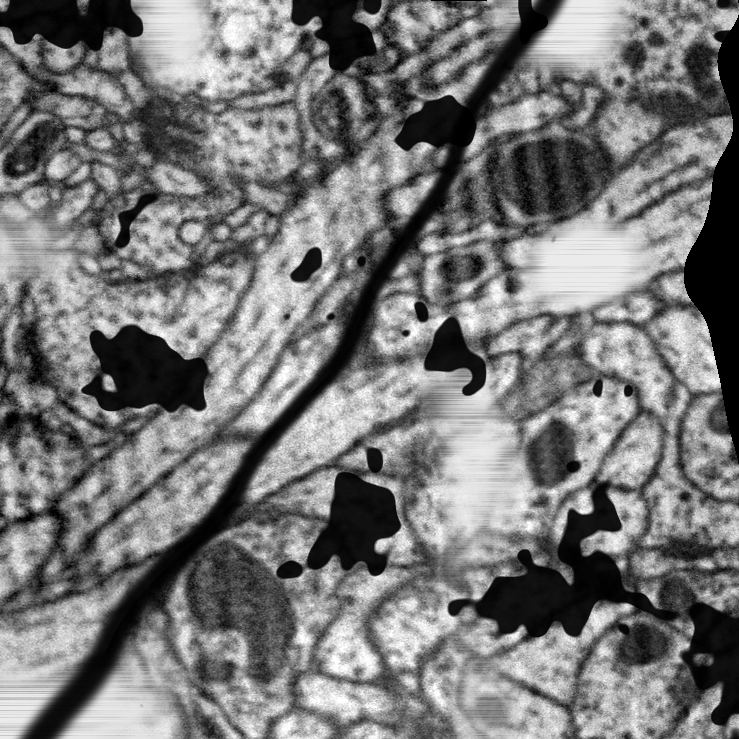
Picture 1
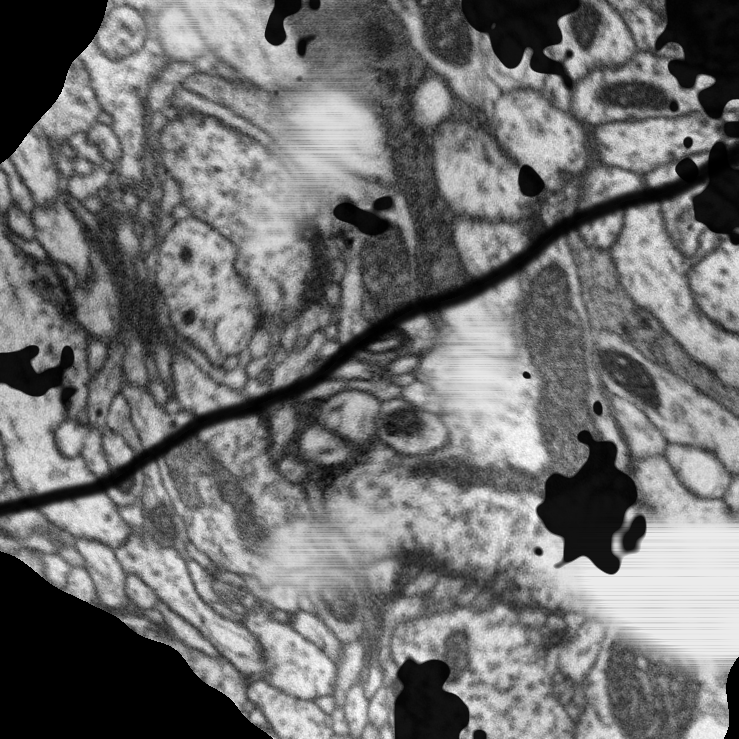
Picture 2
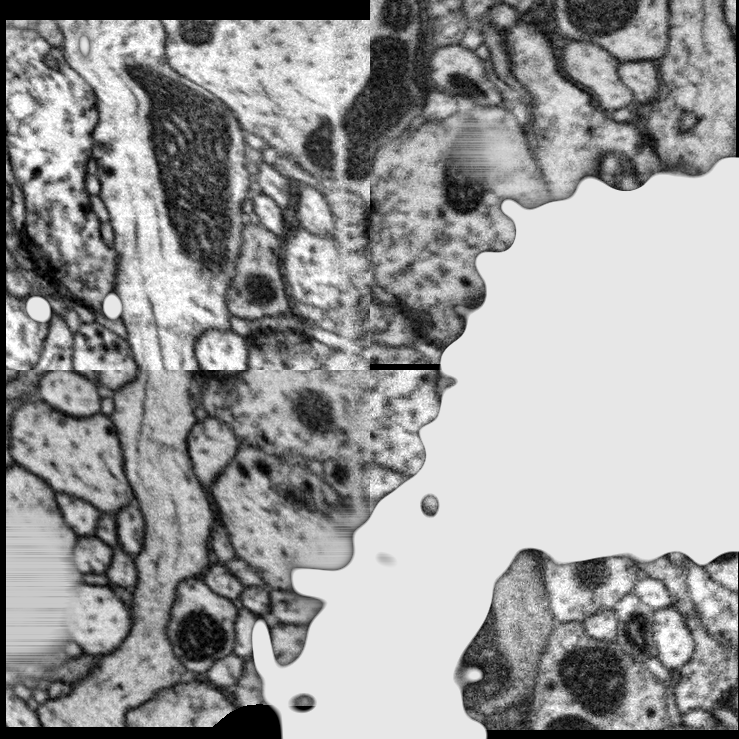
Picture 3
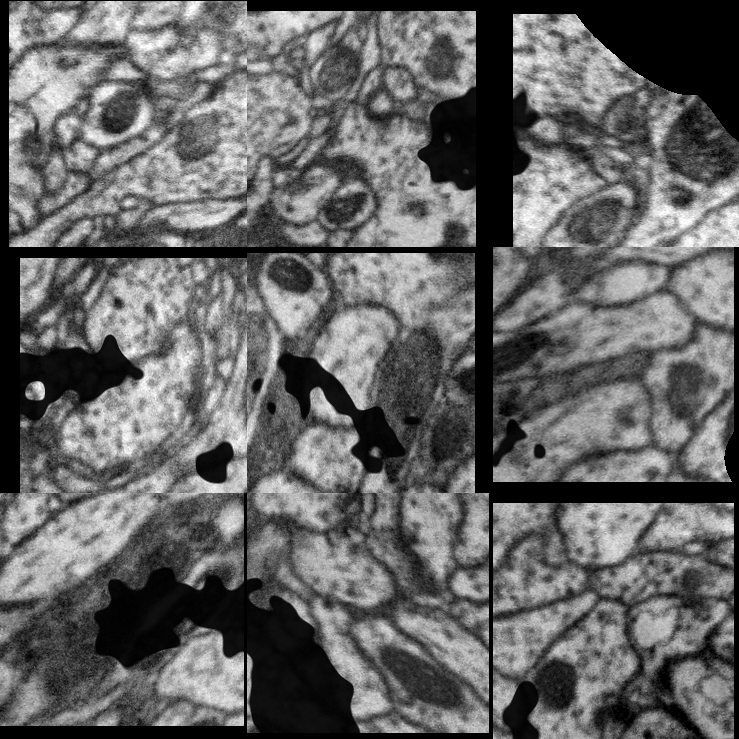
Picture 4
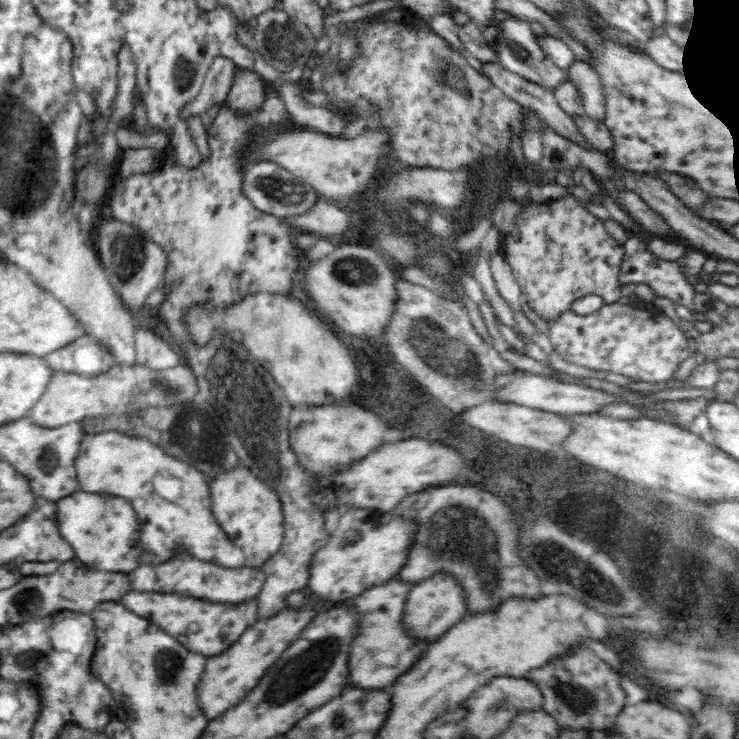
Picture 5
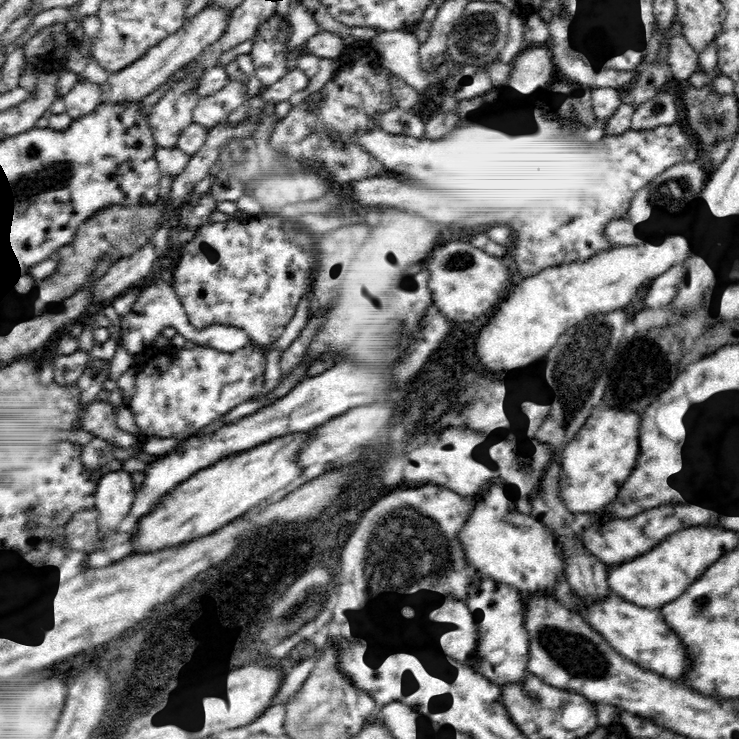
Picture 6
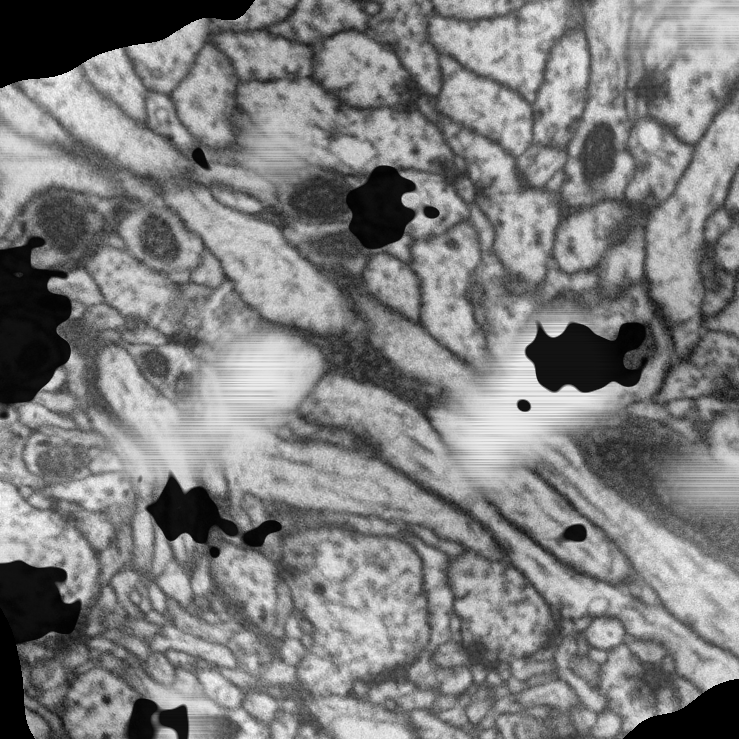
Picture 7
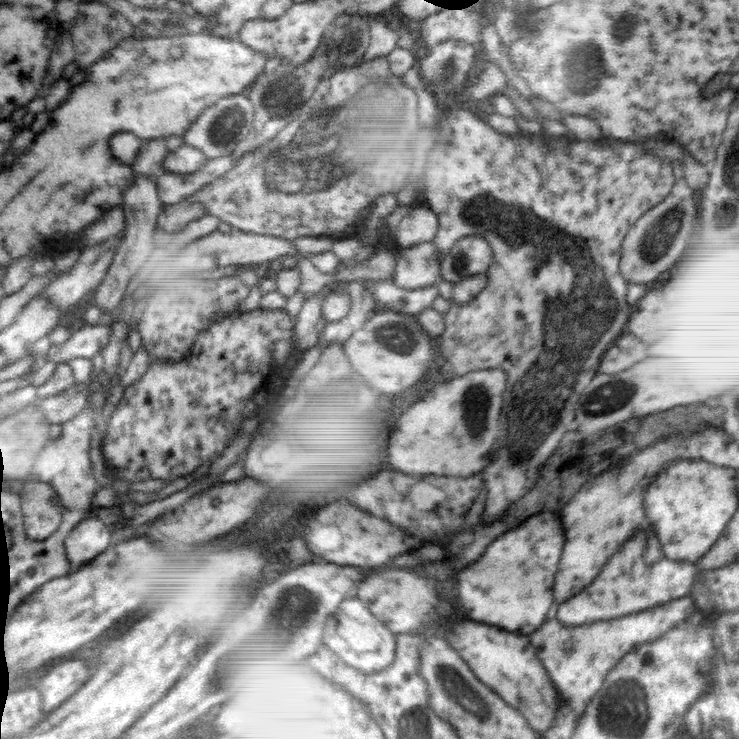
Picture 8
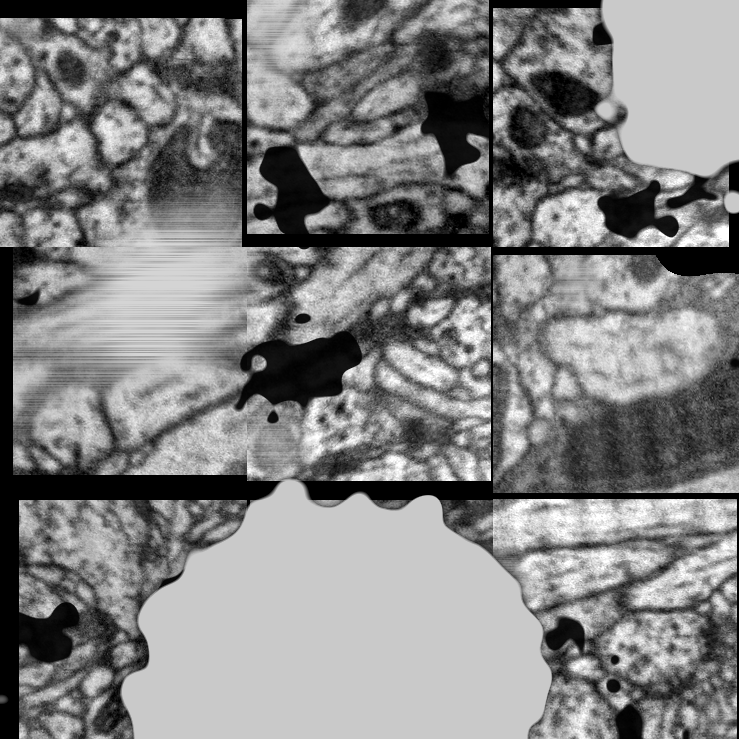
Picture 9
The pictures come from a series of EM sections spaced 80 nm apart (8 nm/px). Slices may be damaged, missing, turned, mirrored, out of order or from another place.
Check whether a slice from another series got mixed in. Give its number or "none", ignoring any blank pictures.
3

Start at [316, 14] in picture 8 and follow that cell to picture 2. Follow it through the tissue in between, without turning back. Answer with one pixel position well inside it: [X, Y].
[165, 570]

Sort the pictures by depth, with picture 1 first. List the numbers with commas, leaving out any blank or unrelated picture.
1, 9, 7, 6, 5, 4, 2, 8

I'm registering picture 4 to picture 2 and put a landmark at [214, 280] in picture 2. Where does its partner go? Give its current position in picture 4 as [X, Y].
[138, 314]

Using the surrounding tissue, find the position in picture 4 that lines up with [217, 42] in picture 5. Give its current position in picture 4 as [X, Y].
[400, 47]

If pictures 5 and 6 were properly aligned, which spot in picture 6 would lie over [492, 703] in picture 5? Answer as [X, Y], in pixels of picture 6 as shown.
[406, 728]

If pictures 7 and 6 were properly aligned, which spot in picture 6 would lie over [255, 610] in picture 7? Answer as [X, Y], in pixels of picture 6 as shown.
[273, 173]

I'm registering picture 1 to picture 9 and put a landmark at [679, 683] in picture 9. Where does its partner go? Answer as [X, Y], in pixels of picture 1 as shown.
[3, 431]

